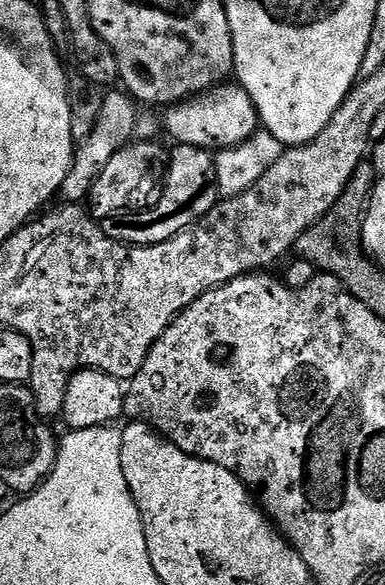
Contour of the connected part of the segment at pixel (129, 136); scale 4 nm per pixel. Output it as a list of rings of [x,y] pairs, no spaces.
[[[117,91],[106,92],[103,96],[103,107],[99,107],[99,123],[95,123],[95,131],[76,146],[73,166],[67,179],[63,179],[63,187],[59,194],[62,202],[84,202],[88,198],[91,187],[95,187],[95,179],[99,179],[99,175],[103,175],[103,167],[107,167],[107,163],[111,163],[111,155],[115,155],[115,151],[119,151],[124,145],[128,145],[134,140],[139,116],[138,102],[128,92],[113,92]]]

